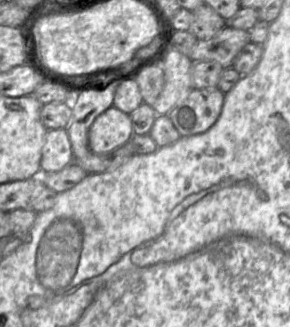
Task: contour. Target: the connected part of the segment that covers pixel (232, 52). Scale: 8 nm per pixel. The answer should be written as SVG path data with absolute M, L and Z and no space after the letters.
M225 26L208 40L198 40L188 57L193 61L215 61L223 69L233 67L242 49L250 43L247 30Z

